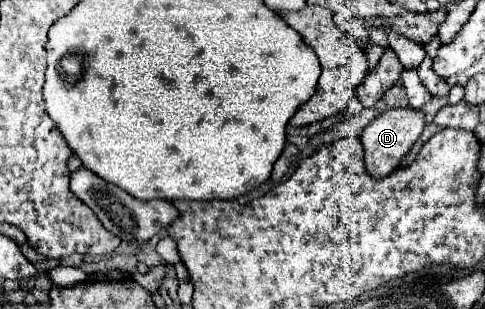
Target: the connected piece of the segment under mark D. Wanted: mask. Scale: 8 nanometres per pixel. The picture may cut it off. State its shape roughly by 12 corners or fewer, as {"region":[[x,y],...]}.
{"region":[[390,109],[362,131],[374,179],[400,167],[426,125],[416,109]]}

